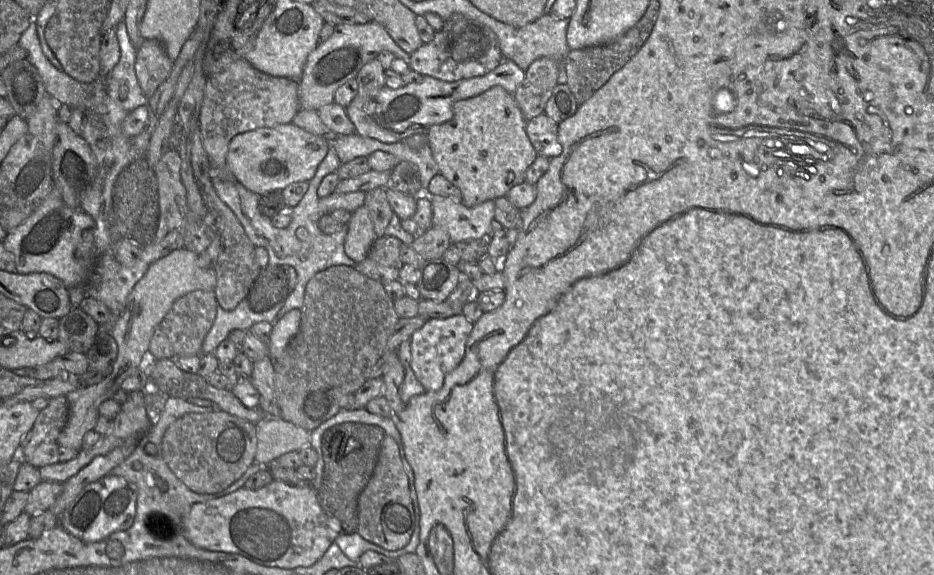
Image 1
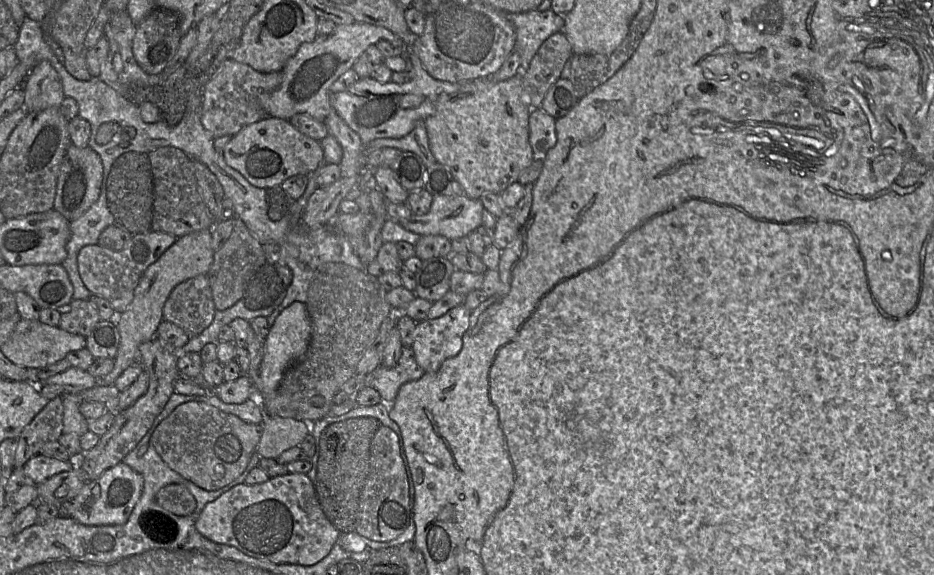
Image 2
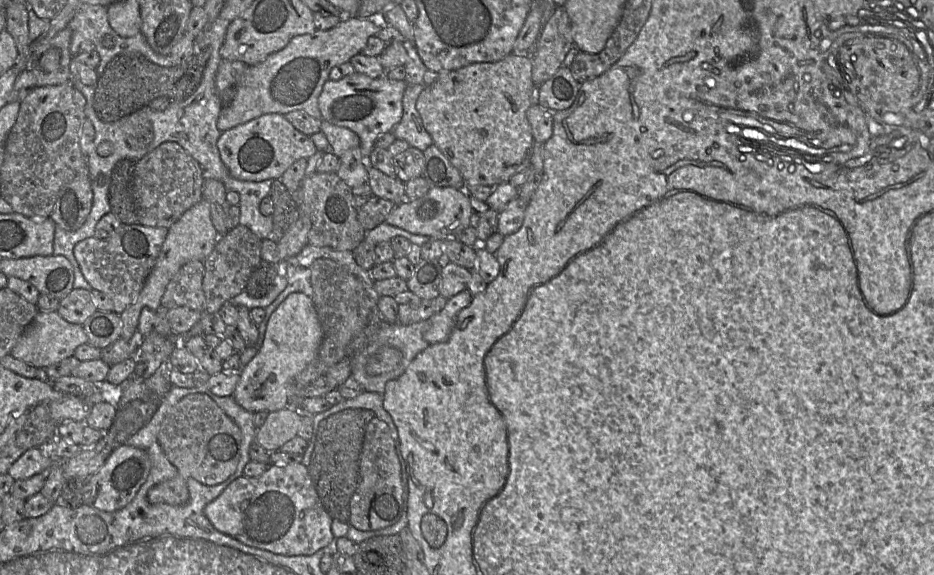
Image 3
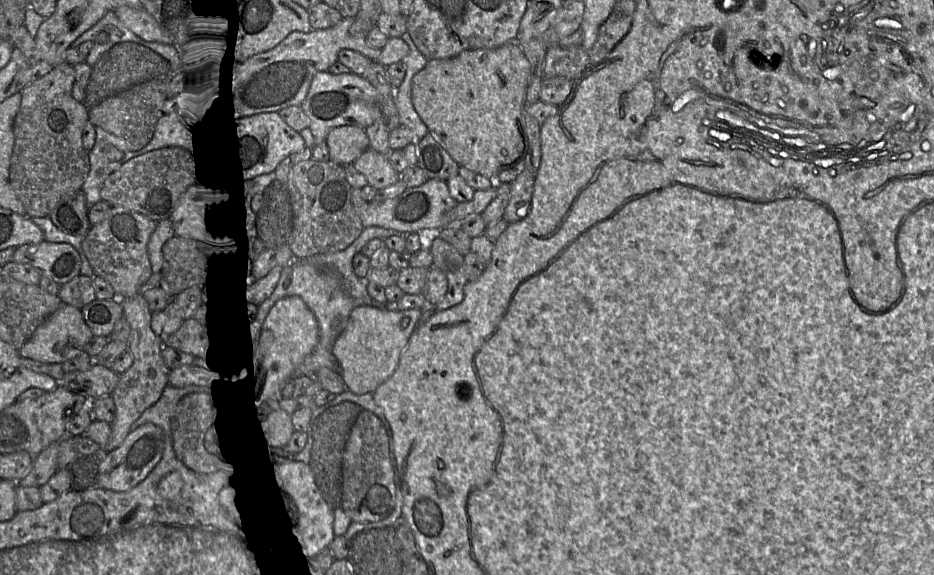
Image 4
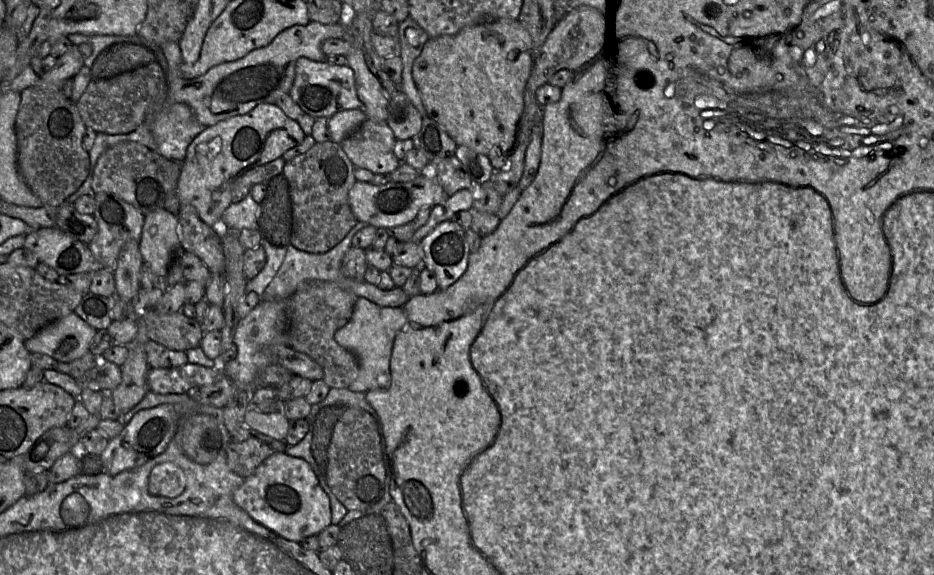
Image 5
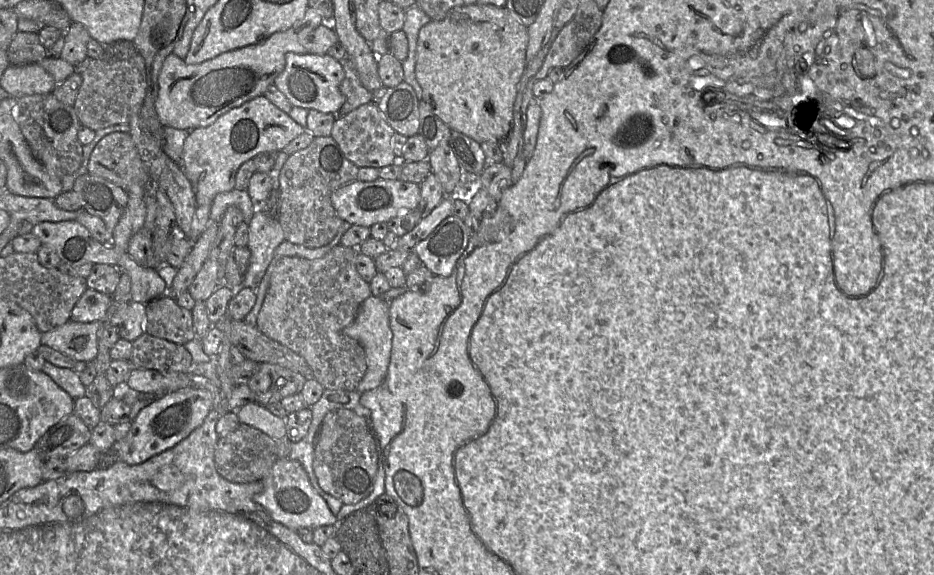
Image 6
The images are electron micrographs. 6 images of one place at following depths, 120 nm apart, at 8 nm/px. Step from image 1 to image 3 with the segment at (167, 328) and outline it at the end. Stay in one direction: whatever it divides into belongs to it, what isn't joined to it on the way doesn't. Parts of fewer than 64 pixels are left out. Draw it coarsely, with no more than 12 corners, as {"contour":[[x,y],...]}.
{"contour":[[203,261],[185,264],[167,285],[161,308],[205,313]]}

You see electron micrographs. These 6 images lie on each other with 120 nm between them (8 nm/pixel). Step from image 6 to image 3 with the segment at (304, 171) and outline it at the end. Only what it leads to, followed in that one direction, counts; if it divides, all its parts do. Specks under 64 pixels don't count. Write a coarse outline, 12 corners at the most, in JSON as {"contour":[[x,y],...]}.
{"contour":[[337,173],[292,195],[312,221],[307,245],[353,251],[366,231]]}

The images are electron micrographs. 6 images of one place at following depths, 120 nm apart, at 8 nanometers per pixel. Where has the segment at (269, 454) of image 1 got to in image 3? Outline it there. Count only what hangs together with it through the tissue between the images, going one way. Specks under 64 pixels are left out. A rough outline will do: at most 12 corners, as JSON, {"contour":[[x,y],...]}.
{"contour":[[293,408],[269,412],[256,430],[268,452],[297,435],[301,418]]}

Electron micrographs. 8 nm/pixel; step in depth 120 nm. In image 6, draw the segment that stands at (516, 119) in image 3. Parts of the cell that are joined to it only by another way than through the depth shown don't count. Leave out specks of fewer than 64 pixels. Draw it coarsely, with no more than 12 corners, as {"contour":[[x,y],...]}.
{"contour":[[470,4],[418,35],[416,79],[479,144],[513,127],[527,27]]}

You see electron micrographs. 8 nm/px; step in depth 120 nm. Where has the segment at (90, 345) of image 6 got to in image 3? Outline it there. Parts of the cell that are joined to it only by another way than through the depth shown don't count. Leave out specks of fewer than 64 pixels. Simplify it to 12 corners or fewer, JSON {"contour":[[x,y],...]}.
{"contour":[[39,311],[10,355],[37,368],[87,343],[83,325]]}

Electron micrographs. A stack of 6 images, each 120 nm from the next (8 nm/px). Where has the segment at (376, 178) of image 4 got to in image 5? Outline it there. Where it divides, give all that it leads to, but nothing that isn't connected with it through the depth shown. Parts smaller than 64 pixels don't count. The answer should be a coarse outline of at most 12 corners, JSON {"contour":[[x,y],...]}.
{"contour":[[366,119],[339,145],[354,167],[401,163],[385,122]]}

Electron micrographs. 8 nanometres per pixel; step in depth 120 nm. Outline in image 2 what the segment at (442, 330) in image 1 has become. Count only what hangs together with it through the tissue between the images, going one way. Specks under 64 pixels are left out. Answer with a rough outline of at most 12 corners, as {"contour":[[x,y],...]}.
{"contour":[[462,304],[417,322],[412,350],[425,373],[460,352]]}

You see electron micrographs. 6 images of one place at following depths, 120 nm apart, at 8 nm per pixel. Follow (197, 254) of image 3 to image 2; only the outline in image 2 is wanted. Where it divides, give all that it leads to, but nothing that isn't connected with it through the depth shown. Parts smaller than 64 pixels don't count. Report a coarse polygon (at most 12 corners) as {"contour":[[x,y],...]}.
{"contour":[[212,229],[176,239],[115,321],[107,385],[155,338],[172,290],[213,263]]}

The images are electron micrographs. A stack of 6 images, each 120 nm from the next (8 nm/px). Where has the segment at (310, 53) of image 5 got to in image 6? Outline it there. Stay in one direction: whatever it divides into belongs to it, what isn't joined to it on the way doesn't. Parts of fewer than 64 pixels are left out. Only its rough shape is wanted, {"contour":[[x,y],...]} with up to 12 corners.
{"contour":[[324,18],[158,77],[163,127],[206,127],[262,96]]}

